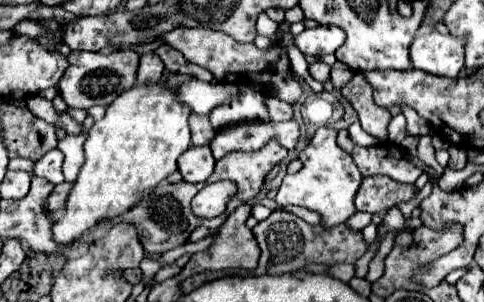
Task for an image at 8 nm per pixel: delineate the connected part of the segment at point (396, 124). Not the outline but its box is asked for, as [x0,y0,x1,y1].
[387,114,408,145]

